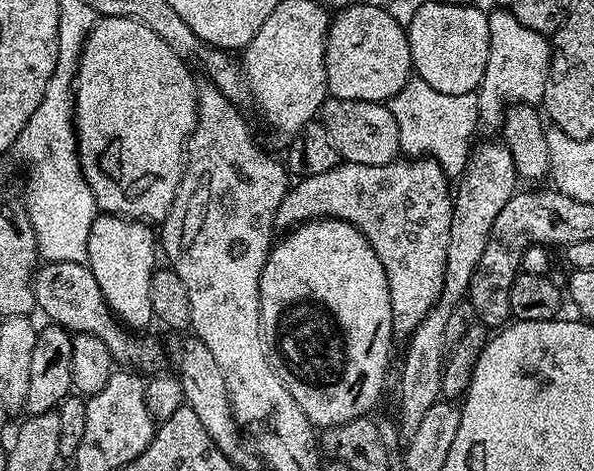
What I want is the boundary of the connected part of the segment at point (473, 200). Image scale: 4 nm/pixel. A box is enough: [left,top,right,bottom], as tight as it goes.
[399,142,519,441]

